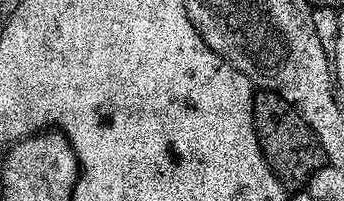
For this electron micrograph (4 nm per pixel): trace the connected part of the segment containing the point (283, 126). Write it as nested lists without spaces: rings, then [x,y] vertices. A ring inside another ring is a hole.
[[[255,90],[254,93],[254,128],[258,134],[258,144],[262,146],[267,164],[274,170],[276,177],[283,184],[305,184],[312,172],[323,166],[324,156],[318,139],[312,129],[300,117],[300,113],[284,97],[274,91]]]

